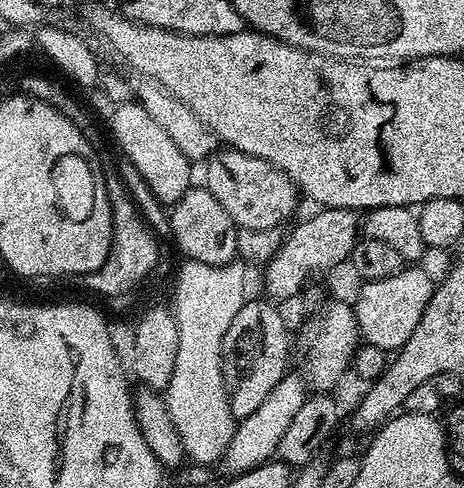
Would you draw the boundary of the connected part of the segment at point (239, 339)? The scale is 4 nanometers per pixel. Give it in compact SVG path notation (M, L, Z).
M248 299L242 306L241 310L237 310L237 318L233 318L233 322L229 322L229 330L225 330L225 338L221 342L221 354L219 355L219 373L223 376L223 385L227 391L227 401L229 402L229 410L235 415L236 421L244 420L249 414L253 414L253 410L257 410L257 406L261 406L261 402L265 402L265 398L269 398L269 390L273 390L273 386L281 380L283 376L288 375L287 368L287 324L283 321L283 316L278 312L276 305L270 299L263 300Z

